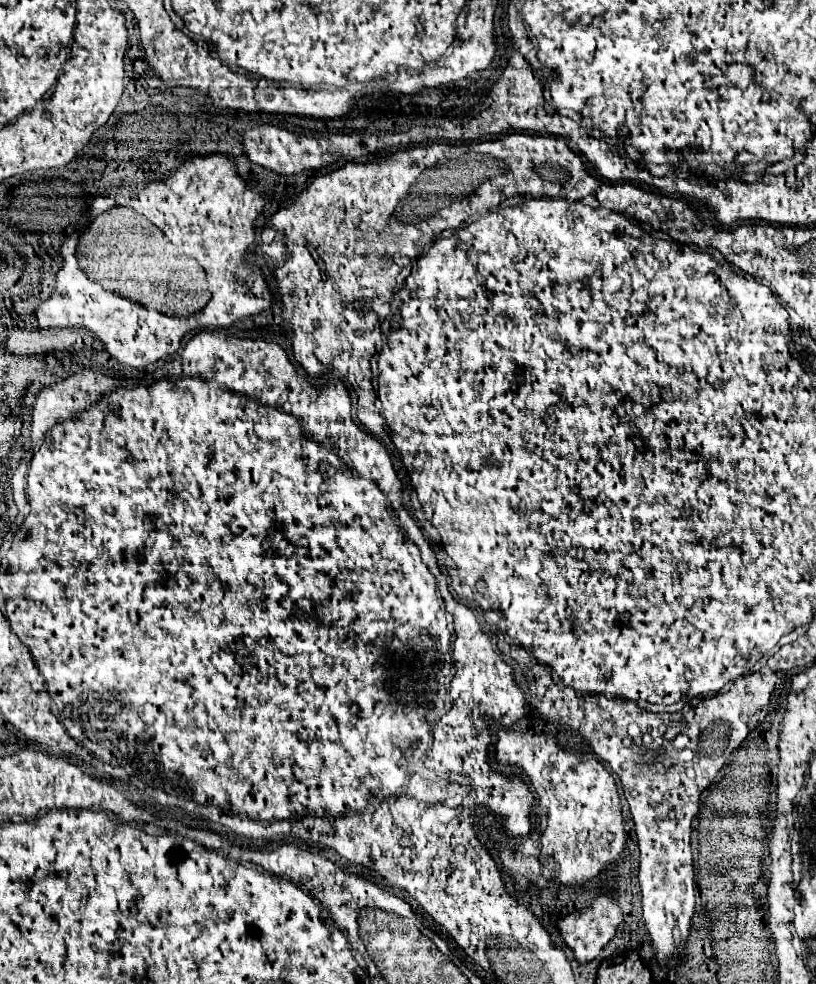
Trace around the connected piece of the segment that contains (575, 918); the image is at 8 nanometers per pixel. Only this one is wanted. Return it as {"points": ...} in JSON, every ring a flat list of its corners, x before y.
{"points":[[600,894,592,906,588,906,586,910,580,910,580,912,572,912,568,914,566,918,562,918,556,926,560,930,560,936,564,940,564,944,574,952,574,958,580,962,580,964,588,964,590,960,594,960,602,948,614,938,616,934,616,928,622,924,624,920,624,914,620,910,620,906,608,898,606,894]]}

